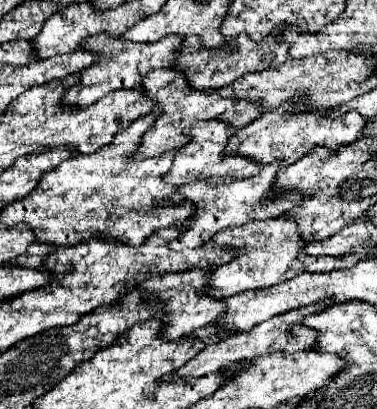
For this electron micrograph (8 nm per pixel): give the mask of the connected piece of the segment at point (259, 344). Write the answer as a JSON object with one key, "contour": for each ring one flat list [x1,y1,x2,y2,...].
{"contour":[[319,301,317,305,307,305,305,309,293,309,293,313,281,313,281,317,271,317,269,321,255,325,249,333,233,333,215,345,207,345,197,357,193,357,185,367,181,367,177,371,177,375,203,377,207,373,227,367,233,361,253,359,253,357,259,357,265,353,275,353,275,351,287,351,287,353,305,351,305,349,309,349,309,345,313,345,313,341,317,341,317,333,313,333,313,329,297,329,297,333,293,333,293,337,289,337,289,333,285,333,285,329,289,329,289,325,297,325,297,321,301,321,301,317,309,317,311,313,321,313,321,309,327,309,331,305,335,305,335,301]]}

